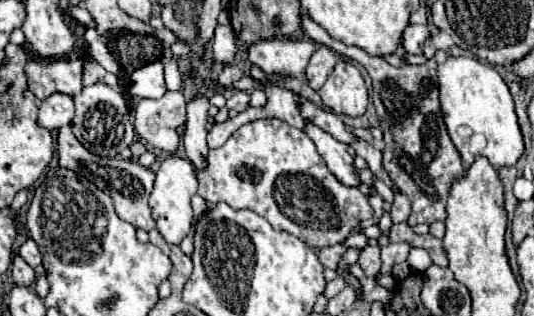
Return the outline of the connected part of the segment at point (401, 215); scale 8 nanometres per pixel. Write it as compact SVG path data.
M396 194L396 196L394 196L390 214L392 214L392 222L402 222L402 220L406 220L406 216L410 214L410 202L408 202L408 198L406 198L404 194Z

